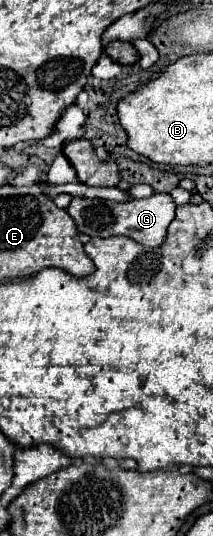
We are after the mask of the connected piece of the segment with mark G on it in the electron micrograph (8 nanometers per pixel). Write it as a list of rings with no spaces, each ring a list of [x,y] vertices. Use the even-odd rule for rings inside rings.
[[[157,193],[147,199],[133,199],[127,203],[75,197],[67,211],[73,217],[79,233],[87,237],[107,239],[115,235],[127,235],[127,237],[133,237],[137,243],[143,243],[145,247],[161,247],[165,243],[167,227],[175,219],[175,207],[177,205],[169,193]]]

